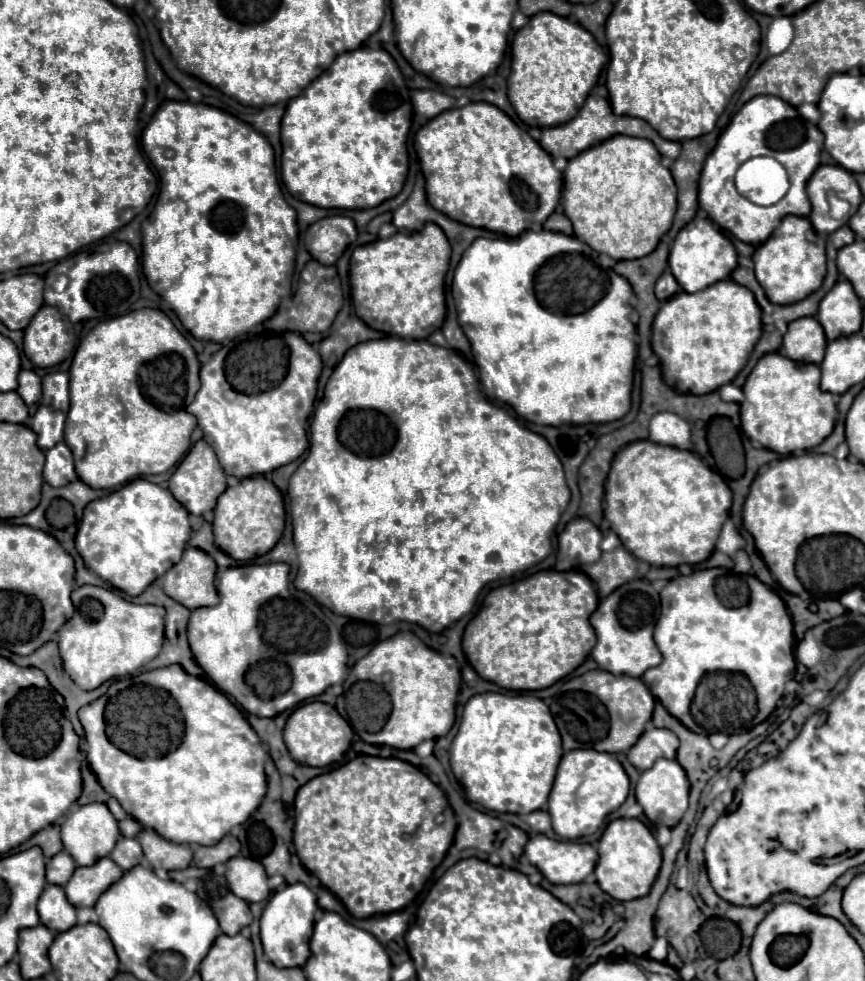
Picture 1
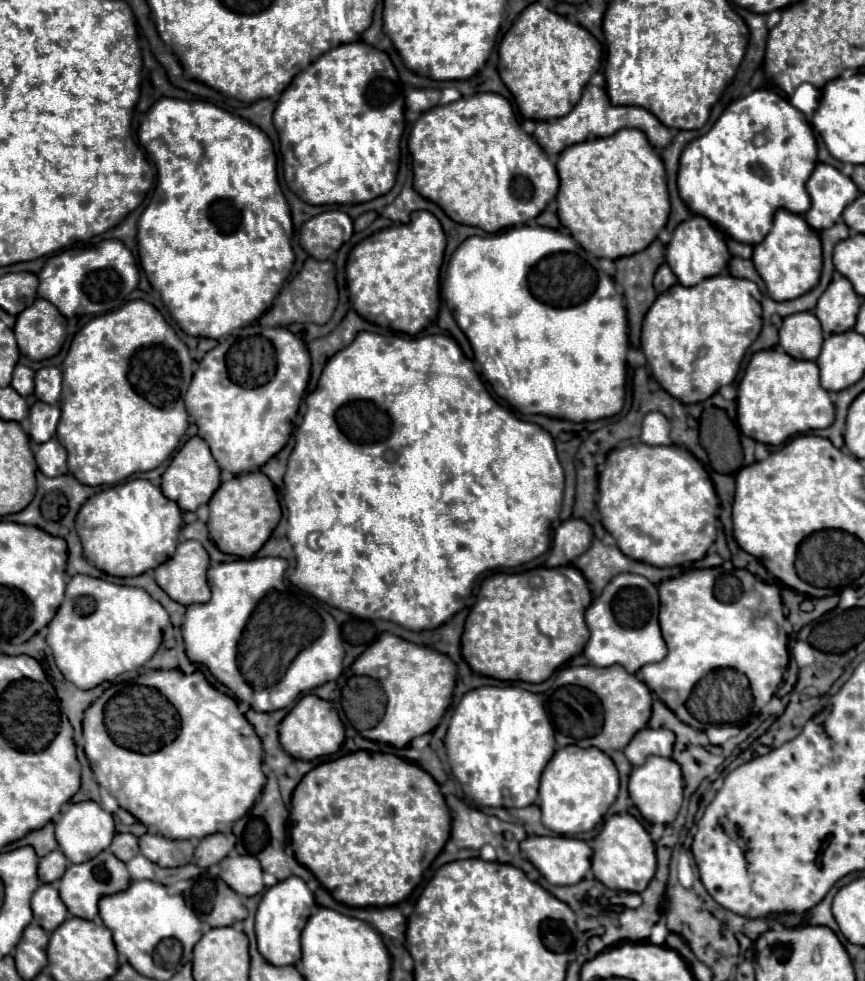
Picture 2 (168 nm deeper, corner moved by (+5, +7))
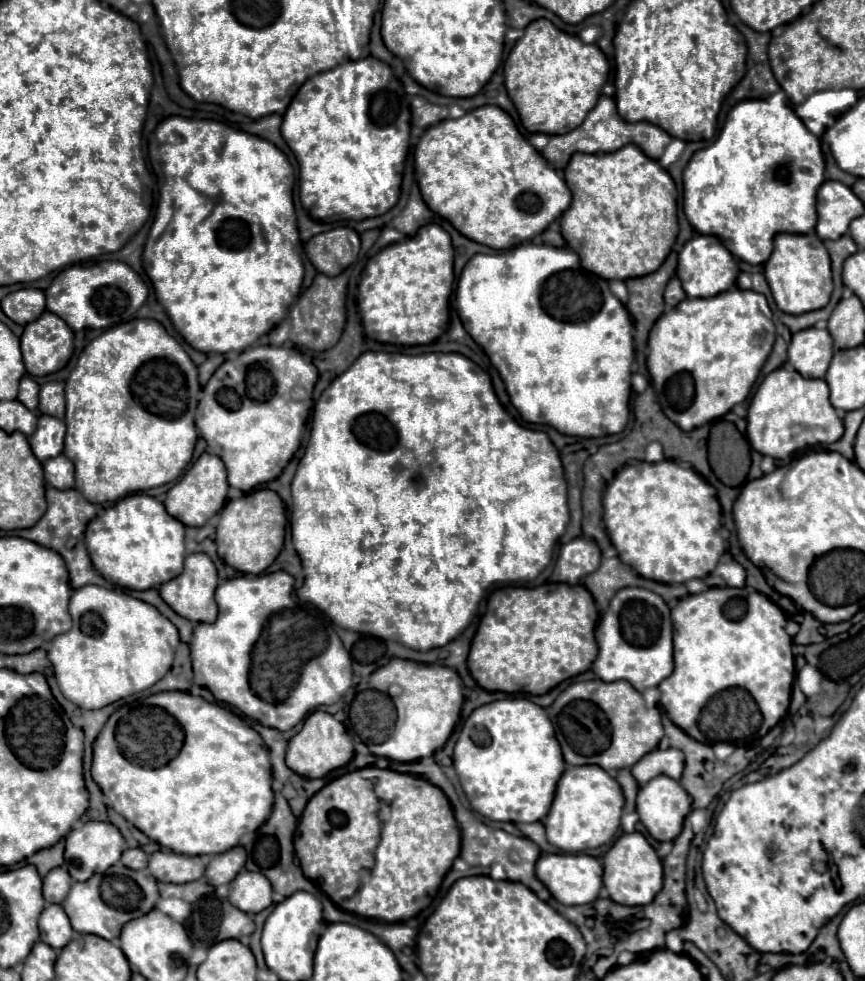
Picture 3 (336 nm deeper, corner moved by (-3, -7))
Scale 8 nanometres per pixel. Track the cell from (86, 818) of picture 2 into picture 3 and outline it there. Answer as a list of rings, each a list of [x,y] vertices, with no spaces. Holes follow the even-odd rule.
[[[87,821],[75,827],[65,839],[65,859],[79,859],[81,867],[75,869],[75,879],[85,881],[115,865],[125,849],[125,839],[111,823]]]

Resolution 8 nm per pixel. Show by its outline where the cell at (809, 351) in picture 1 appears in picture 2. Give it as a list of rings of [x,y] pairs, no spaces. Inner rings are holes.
[[[811,311],[793,313],[785,317],[779,329],[779,345],[795,359],[815,361],[823,345],[821,323]]]

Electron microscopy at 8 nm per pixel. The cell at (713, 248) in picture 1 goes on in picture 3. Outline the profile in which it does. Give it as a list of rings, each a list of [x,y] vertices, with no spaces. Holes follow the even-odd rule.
[[[695,235],[685,243],[679,253],[677,277],[687,293],[687,297],[713,297],[717,293],[729,291],[735,287],[739,275],[739,267],[733,255],[721,245],[721,241],[713,235]]]

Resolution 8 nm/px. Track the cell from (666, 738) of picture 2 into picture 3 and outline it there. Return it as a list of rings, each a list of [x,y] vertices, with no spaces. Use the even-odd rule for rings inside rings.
[[[655,749],[631,767],[633,777],[639,785],[649,783],[657,775],[669,775],[671,779],[681,779],[683,773],[683,753],[679,749]]]

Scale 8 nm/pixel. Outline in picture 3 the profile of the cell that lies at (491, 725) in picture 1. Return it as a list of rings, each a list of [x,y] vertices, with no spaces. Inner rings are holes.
[[[513,697],[487,703],[469,715],[455,745],[453,767],[477,813],[493,821],[535,823],[551,807],[565,761],[545,709],[525,697]]]

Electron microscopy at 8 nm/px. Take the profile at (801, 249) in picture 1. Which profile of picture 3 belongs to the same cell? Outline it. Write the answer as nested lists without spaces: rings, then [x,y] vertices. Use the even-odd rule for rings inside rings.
[[[777,235],[773,255],[765,263],[765,277],[777,307],[791,315],[801,315],[825,307],[833,291],[829,253],[823,241],[813,235]]]

